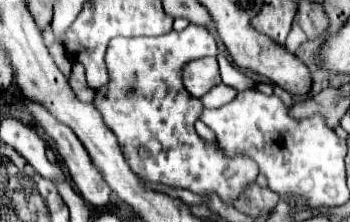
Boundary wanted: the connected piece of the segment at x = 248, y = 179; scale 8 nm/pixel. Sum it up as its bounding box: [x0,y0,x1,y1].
[93,24,259,206]

